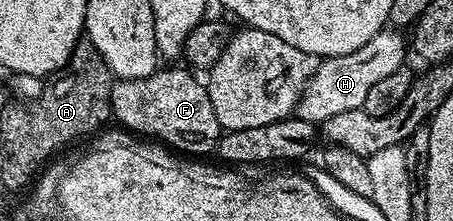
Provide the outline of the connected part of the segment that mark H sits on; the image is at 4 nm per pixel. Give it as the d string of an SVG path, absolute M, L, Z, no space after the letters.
M383 28L379 34L372 36L372 40L368 40L368 44L364 44L364 48L344 56L321 59L300 96L296 107L297 117L321 124L332 120L332 116L340 116L340 112L363 109L368 100L368 92L377 82L407 65L408 42L398 34L401 33L397 29Z

